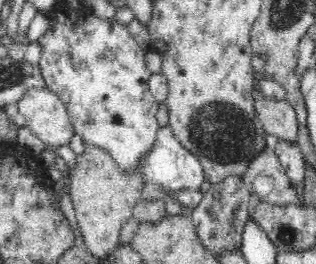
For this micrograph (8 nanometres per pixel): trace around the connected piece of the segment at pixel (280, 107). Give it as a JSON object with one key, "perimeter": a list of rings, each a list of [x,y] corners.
{"perimeter":[[[253,90],[253,98],[255,98],[257,116],[266,134],[277,136],[278,140],[296,144],[299,123],[297,123],[294,106],[285,99],[277,101],[263,98],[260,94],[256,94],[256,90]]]}

